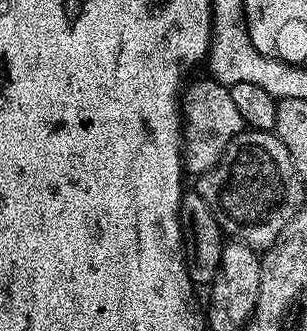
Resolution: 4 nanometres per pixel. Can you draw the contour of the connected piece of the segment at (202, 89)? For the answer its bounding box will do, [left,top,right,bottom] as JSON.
[183,78,245,177]

